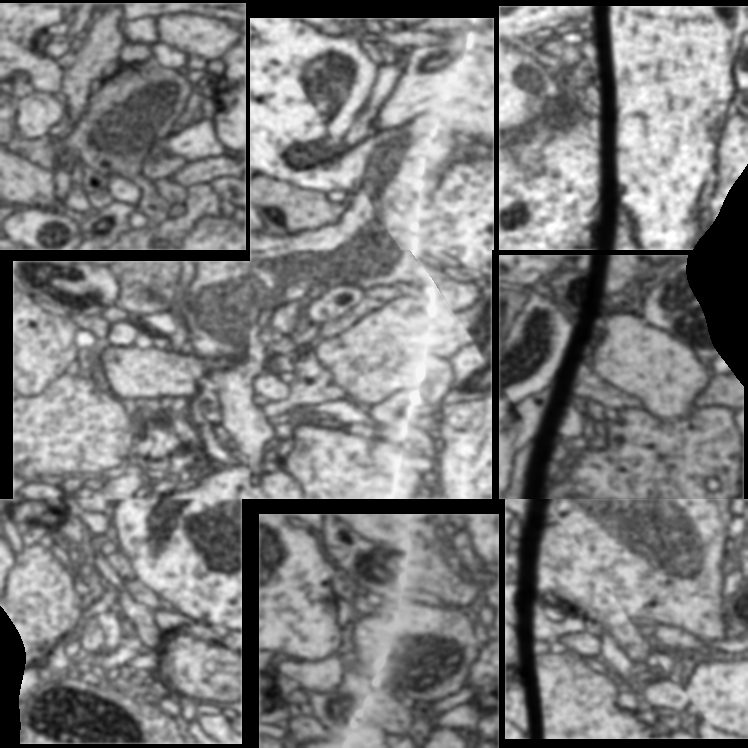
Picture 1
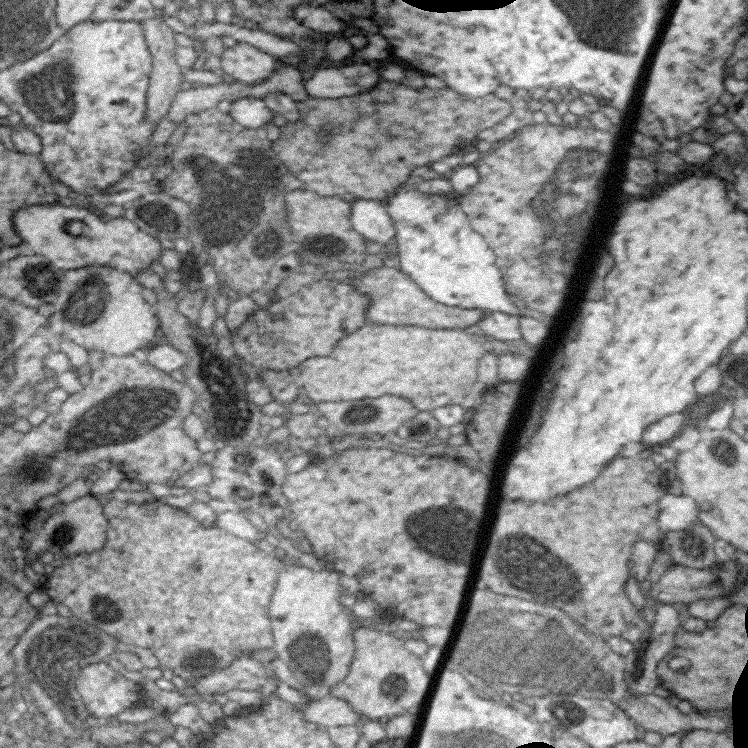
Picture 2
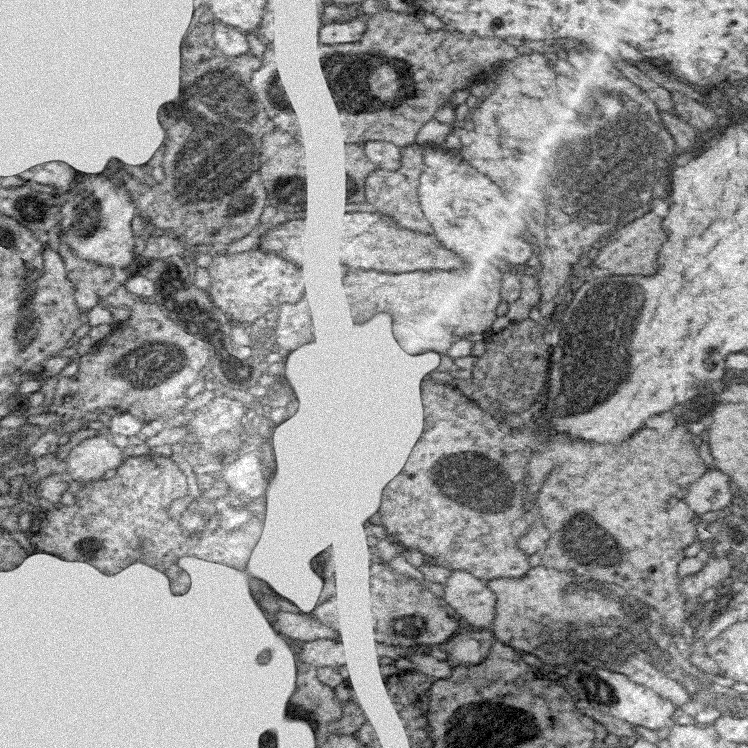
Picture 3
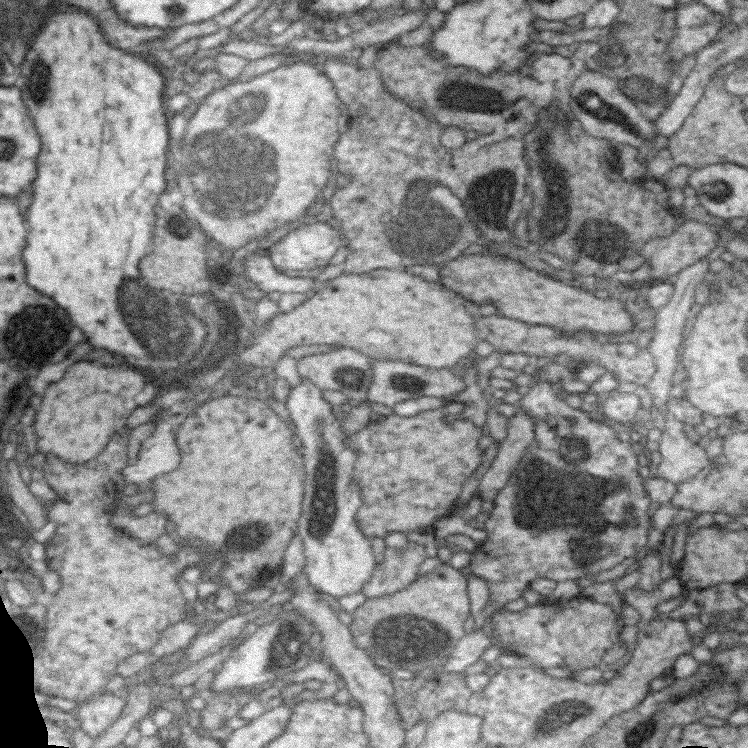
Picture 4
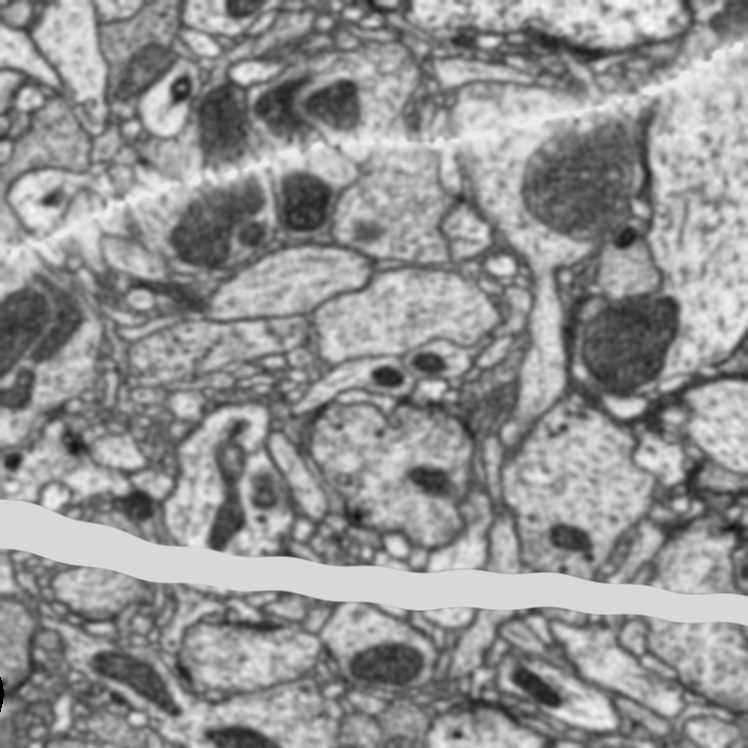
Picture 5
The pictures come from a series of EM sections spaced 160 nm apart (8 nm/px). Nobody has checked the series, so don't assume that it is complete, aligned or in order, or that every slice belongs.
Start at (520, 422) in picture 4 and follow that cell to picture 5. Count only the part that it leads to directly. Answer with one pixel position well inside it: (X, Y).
(307, 493)

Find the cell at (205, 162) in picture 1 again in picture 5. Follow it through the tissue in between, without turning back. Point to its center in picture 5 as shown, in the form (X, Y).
(339, 101)

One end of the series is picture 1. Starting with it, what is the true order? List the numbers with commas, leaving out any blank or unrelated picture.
1, 4, 5, 3, 2

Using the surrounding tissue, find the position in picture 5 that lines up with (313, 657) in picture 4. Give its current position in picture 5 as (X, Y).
(481, 676)

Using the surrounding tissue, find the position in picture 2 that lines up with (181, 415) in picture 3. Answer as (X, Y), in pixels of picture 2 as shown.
(174, 463)

